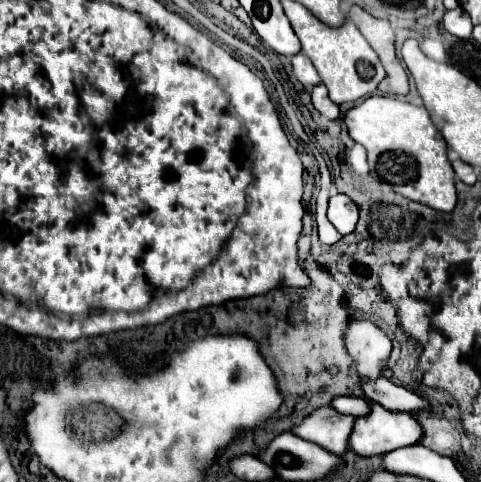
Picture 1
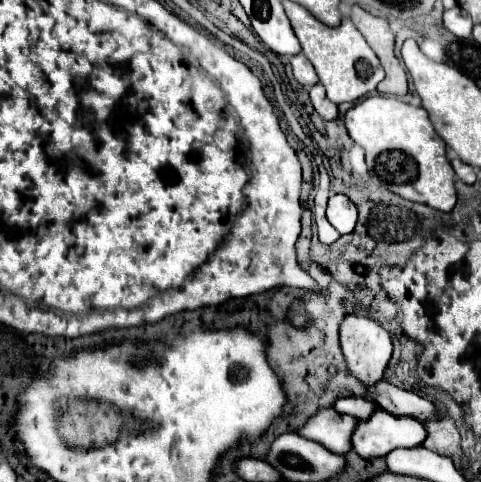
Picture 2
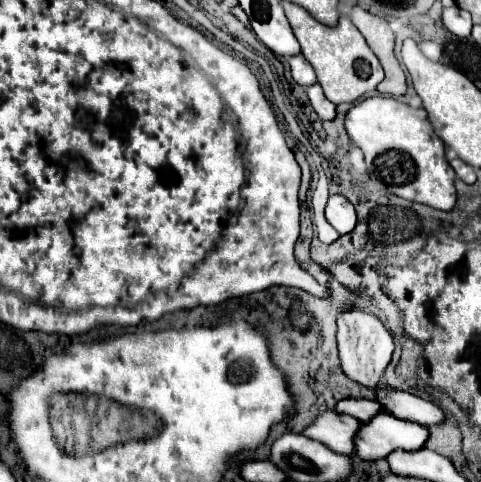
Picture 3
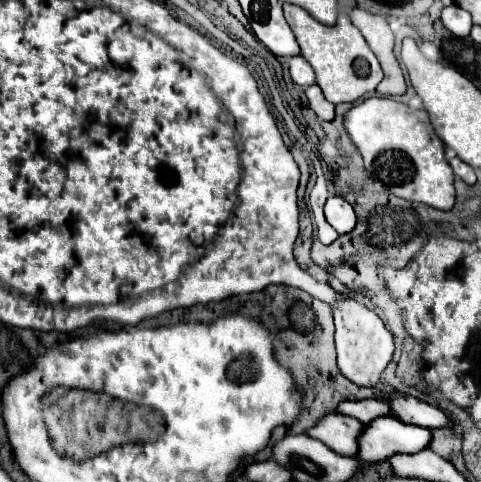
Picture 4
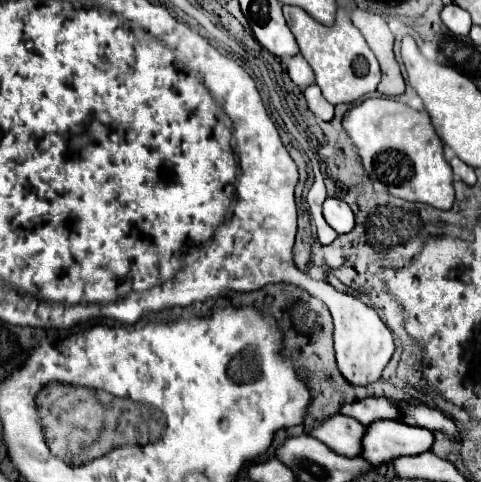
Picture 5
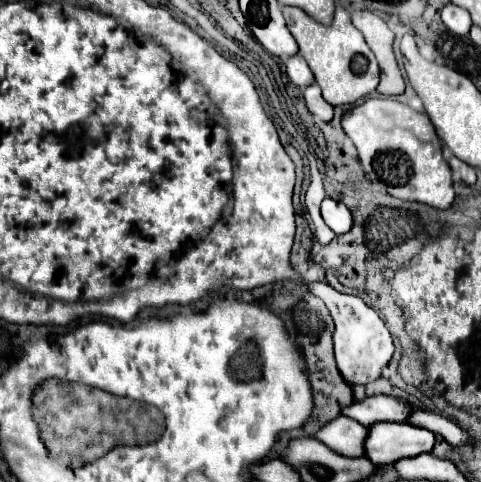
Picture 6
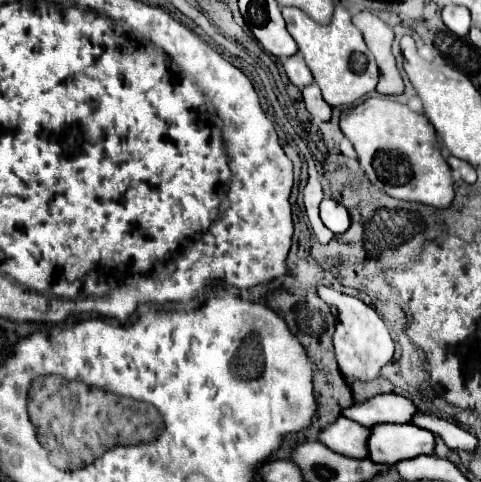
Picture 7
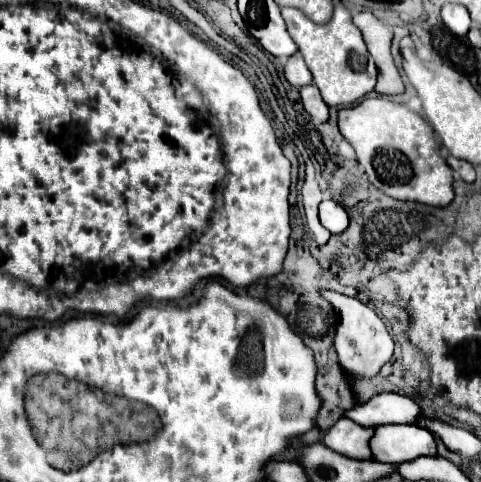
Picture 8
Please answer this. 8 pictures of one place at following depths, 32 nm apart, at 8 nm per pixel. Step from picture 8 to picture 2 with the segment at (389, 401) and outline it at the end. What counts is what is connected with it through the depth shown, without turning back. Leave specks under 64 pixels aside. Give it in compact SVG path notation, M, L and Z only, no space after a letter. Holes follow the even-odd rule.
M340 398L334 404L334 410L340 414L350 414L356 420L368 420L368 416L372 416L372 412L378 406L372 400L366 398Z

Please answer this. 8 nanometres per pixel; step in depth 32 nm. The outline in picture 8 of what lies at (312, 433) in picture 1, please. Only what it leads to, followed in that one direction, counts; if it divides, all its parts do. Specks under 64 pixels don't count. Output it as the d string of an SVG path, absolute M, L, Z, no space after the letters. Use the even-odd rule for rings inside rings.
M340 418L326 434L324 444L334 452L342 452L348 458L356 460L370 460L372 448L370 440L374 436L374 428L364 428L350 418Z

